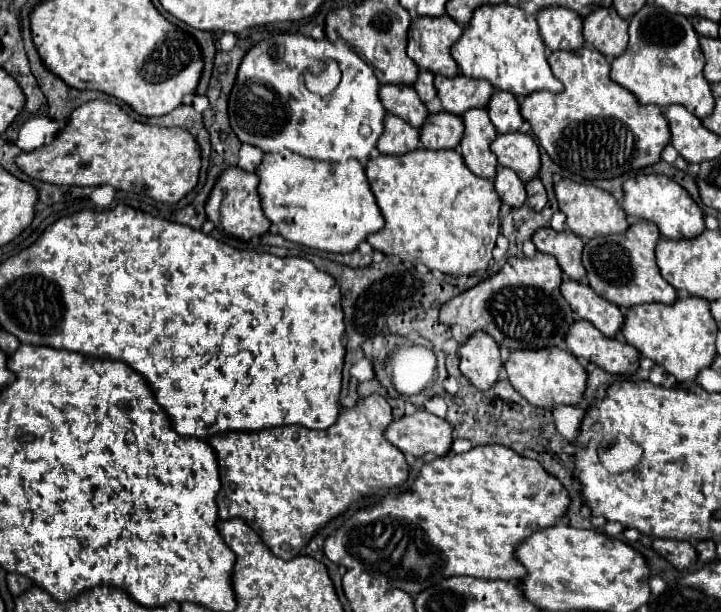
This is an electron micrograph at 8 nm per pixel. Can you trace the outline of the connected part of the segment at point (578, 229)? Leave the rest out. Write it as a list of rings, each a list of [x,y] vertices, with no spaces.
[[[561,179],[555,183],[555,193],[559,201],[559,209],[567,215],[567,227],[579,235],[583,241],[589,241],[593,237],[603,237],[603,235],[617,235],[625,233],[629,229],[629,221],[625,211],[617,205],[617,199],[595,187],[595,185],[585,185],[585,183],[575,183],[571,179]]]

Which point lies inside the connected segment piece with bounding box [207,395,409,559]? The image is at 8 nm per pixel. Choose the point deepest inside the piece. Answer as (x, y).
(287, 482)

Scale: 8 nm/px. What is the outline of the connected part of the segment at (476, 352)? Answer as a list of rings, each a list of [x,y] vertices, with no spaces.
[[[479,331],[469,337],[465,345],[459,347],[461,373],[479,389],[491,389],[499,381],[499,371],[503,369],[499,345],[487,333]]]

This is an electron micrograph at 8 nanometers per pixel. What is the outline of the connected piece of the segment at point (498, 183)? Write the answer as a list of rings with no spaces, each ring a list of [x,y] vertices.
[[[507,167],[497,169],[497,177],[495,177],[495,191],[499,193],[501,201],[505,201],[509,207],[521,207],[527,201],[527,191],[523,181]]]

